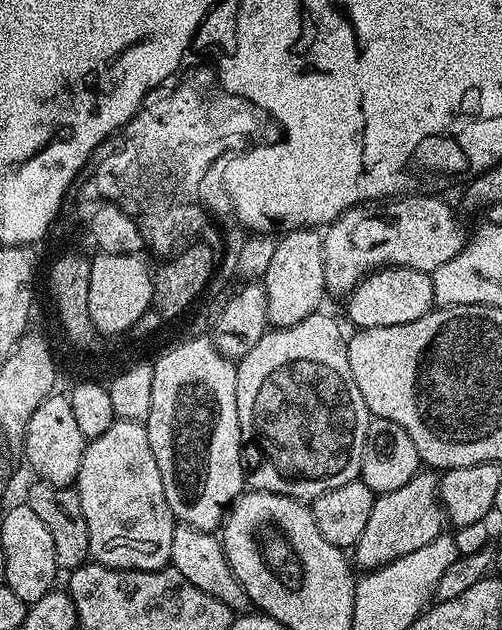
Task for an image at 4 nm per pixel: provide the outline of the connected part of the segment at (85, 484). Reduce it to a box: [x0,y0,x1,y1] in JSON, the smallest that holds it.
[76,420,176,571]

